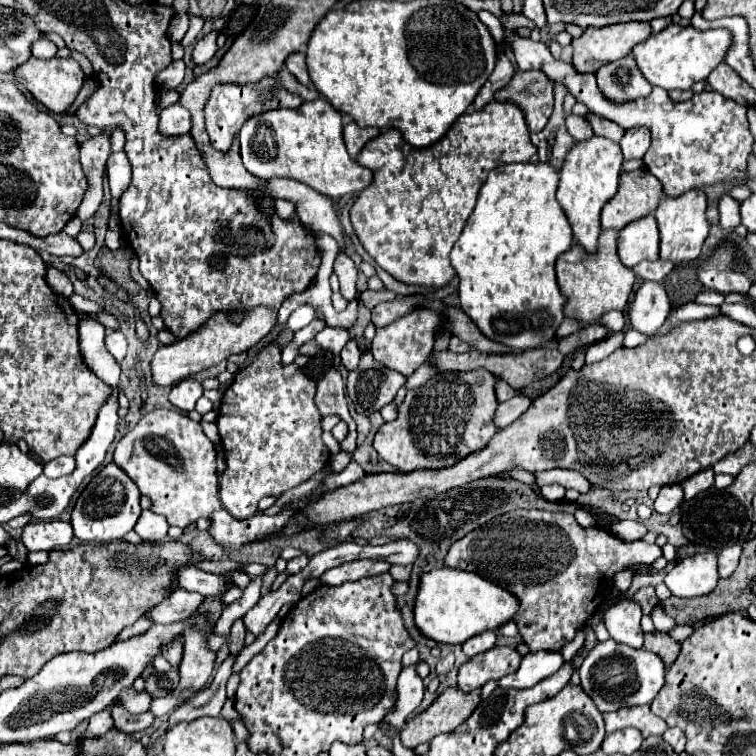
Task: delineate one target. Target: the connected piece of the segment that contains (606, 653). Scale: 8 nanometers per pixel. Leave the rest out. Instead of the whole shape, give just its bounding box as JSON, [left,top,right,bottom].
[578,640,666,712]

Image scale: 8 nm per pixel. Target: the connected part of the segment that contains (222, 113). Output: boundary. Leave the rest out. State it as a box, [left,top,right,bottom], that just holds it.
[204,76,302,152]

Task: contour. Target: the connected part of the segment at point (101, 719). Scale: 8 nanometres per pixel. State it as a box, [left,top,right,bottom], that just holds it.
[78,708,112,740]

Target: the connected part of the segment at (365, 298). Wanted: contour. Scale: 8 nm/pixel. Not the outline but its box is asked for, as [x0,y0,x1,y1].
[359,289,396,310]

